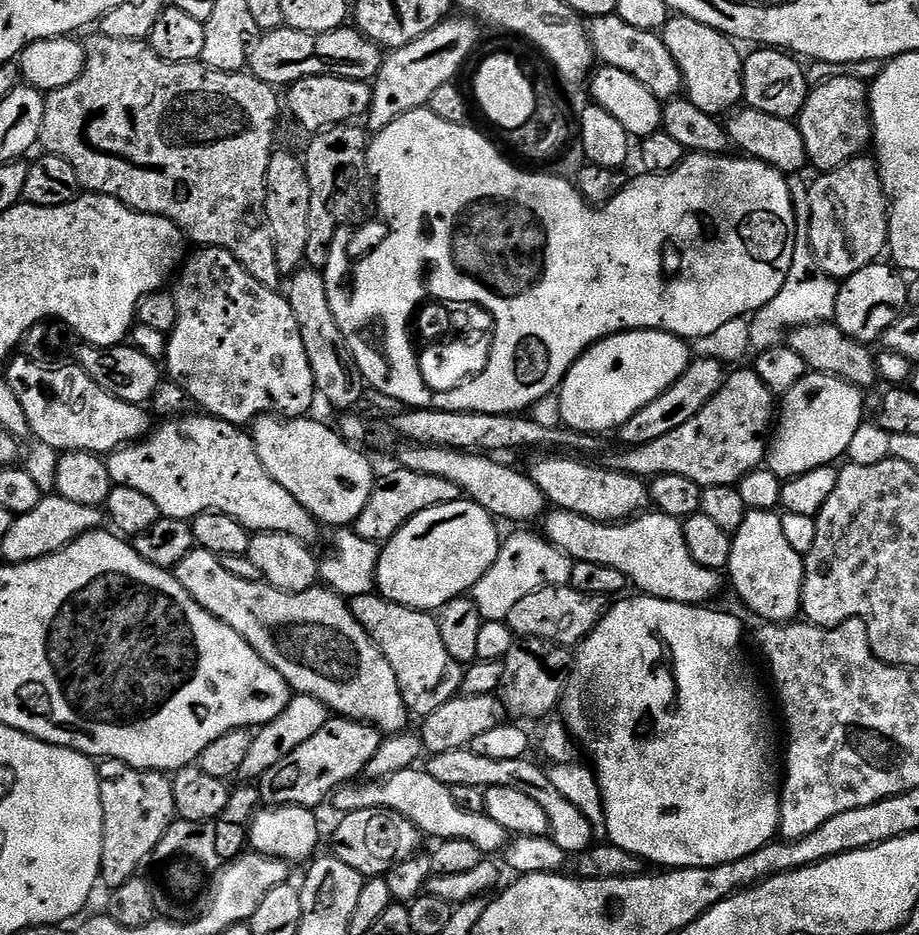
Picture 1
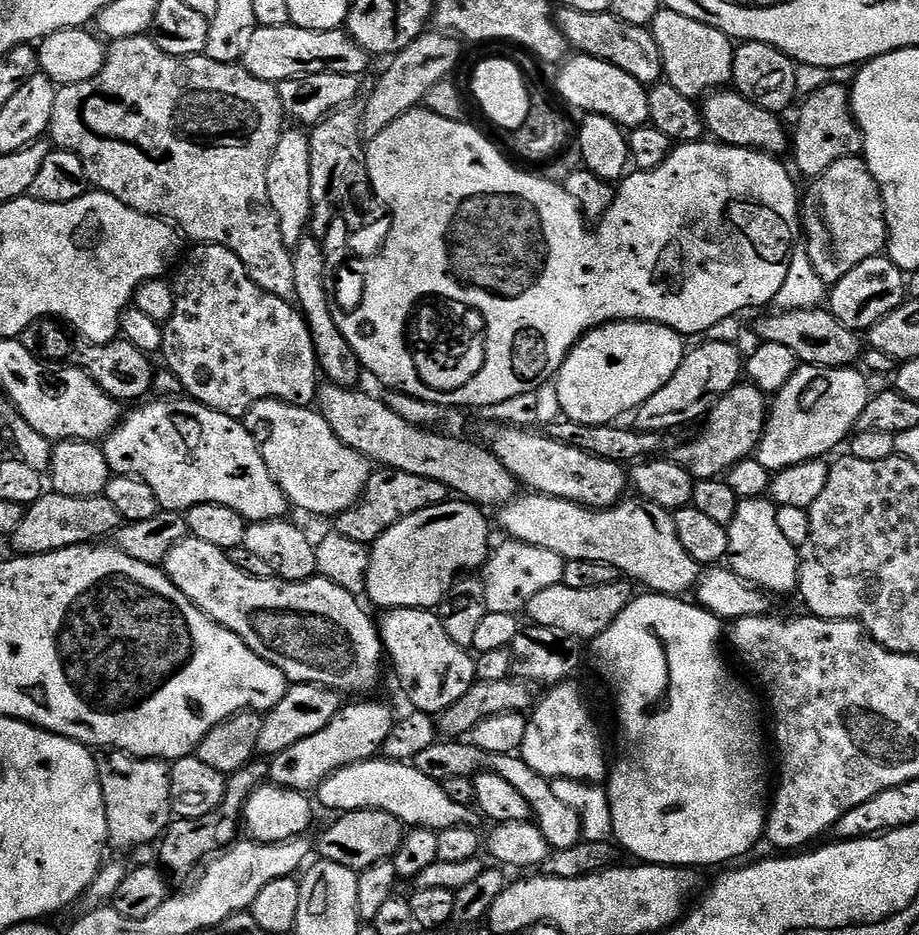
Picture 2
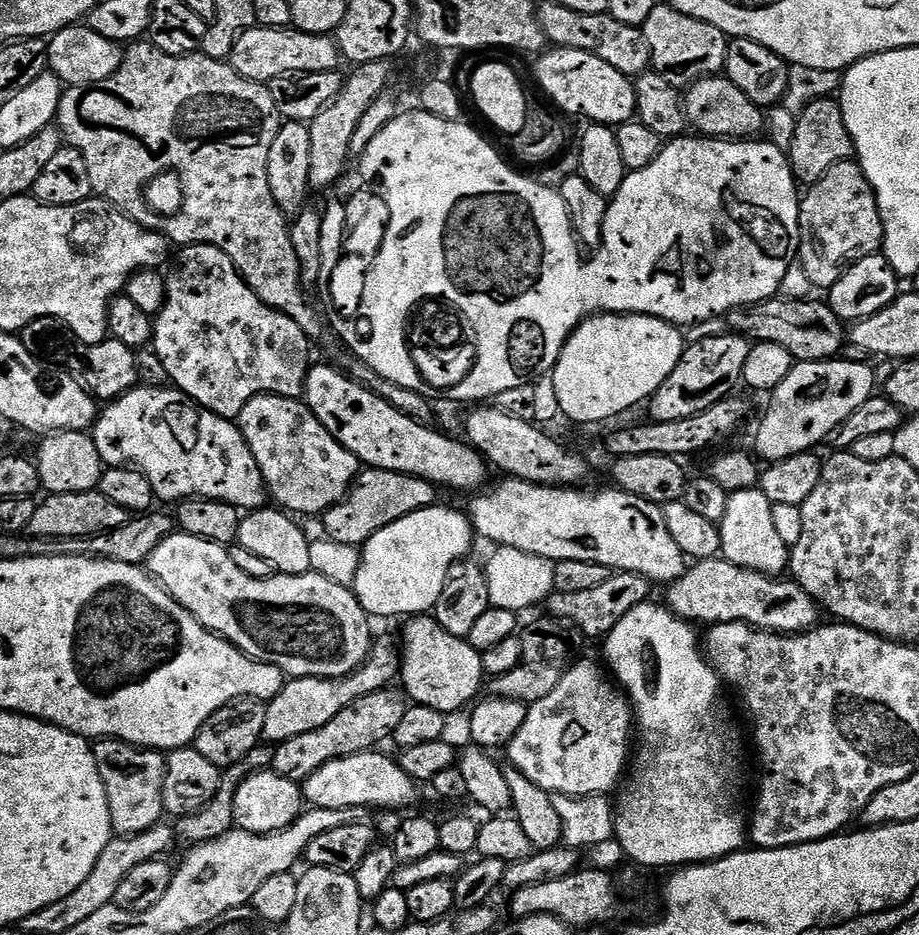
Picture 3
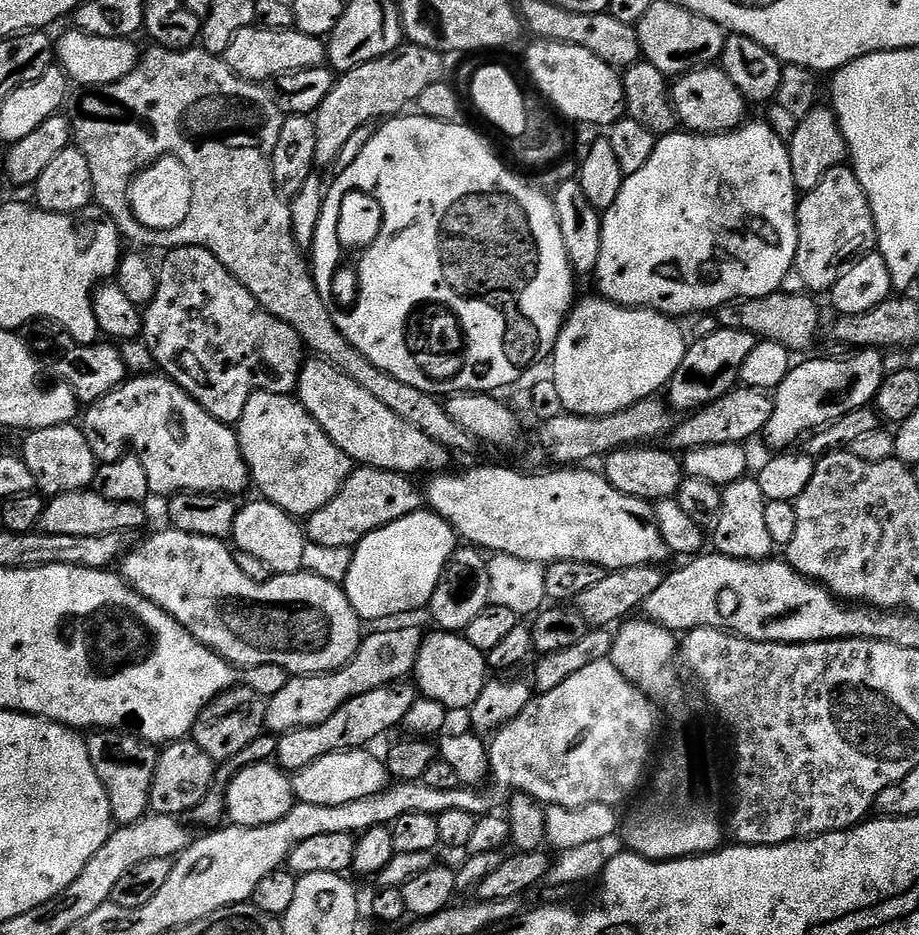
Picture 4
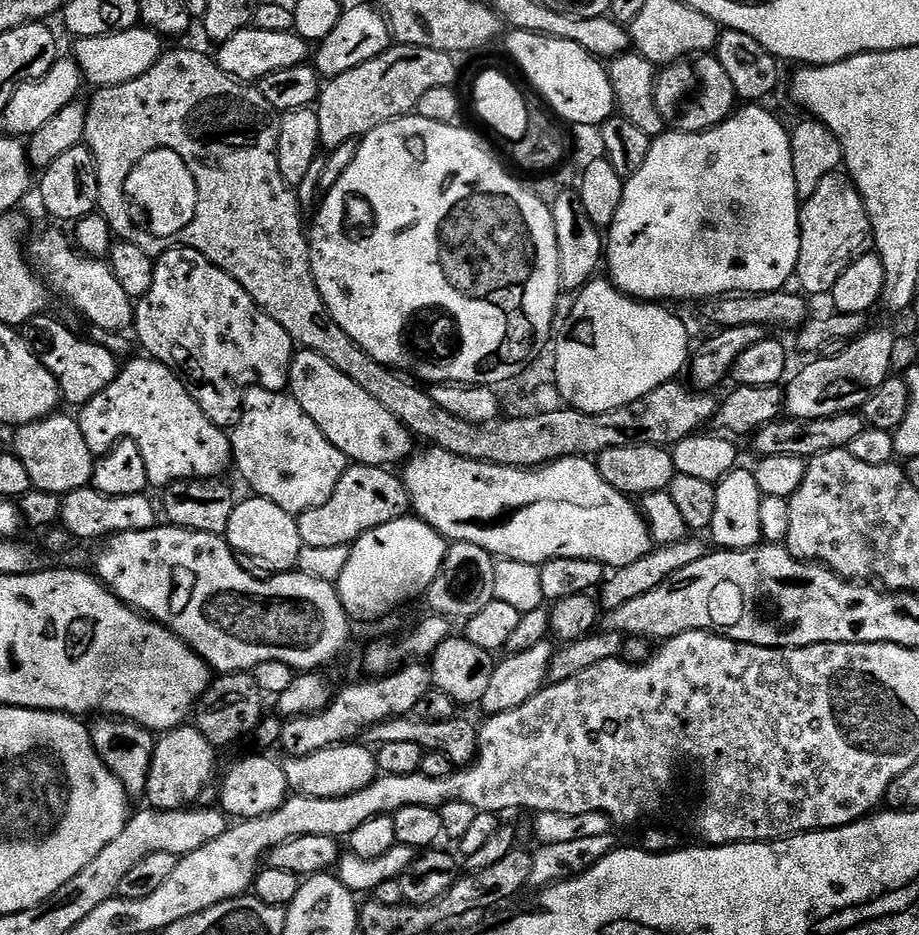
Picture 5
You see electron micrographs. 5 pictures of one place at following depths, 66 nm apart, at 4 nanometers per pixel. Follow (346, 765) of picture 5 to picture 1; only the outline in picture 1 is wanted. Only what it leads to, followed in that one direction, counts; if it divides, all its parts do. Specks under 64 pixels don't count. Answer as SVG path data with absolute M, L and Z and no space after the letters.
M413 766L385 777L375 782L352 782L336 789L334 801L340 807L341 813L362 810L363 808L389 808L414 822L425 837L436 836L442 840L469 840L478 846L481 854L496 854L507 845L510 834L494 818L484 812L466 810L452 797L451 787L438 778L431 776L426 770L419 772L419 767Z

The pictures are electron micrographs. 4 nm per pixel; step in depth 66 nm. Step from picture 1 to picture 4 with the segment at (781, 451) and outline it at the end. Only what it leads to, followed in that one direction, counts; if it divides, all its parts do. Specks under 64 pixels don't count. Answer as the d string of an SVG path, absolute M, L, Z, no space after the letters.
M866 348L847 358L823 358L797 363L774 392L774 414L762 433L772 450L784 450L805 434L832 424L850 410L869 407L886 375L883 351Z

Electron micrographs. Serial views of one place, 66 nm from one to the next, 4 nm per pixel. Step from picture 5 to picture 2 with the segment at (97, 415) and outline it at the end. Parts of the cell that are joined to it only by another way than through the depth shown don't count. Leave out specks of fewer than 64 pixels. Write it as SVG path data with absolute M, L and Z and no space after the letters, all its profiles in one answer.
M191 398L183 399L156 400L153 404L144 402L133 407L136 409L129 416L127 413L102 441L108 469L118 476L136 476L144 480L146 486L154 490L154 498L158 498L161 509L170 512L187 513L199 504L217 504L230 506L230 510L242 514L249 522L287 517L288 495L270 474L252 432L235 416L222 414Z

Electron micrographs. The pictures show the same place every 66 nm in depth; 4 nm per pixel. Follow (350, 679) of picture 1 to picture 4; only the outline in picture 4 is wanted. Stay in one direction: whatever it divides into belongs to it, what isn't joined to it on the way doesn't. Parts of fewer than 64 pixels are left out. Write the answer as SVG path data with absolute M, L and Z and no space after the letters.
M171 526L137 543L122 560L122 575L133 590L171 613L200 644L237 669L255 670L263 664L282 666L290 674L310 676L314 672L338 672L356 656L362 639L360 615L350 606L343 587L334 581L301 570L289 576L273 575L272 580L255 580L240 569L225 541L186 534Z

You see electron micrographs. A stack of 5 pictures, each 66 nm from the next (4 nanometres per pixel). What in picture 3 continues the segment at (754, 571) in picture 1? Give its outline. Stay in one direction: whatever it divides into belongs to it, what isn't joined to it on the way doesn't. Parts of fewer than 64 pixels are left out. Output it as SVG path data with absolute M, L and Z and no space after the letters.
M759 487L750 490L738 490L731 493L726 506L726 518L720 520L720 551L723 559L729 560L734 566L760 572L763 576L779 577L787 573L790 568L790 548L786 542L782 542L781 535L777 533L777 527L774 526L774 514L772 513L770 501L766 494L762 494Z

